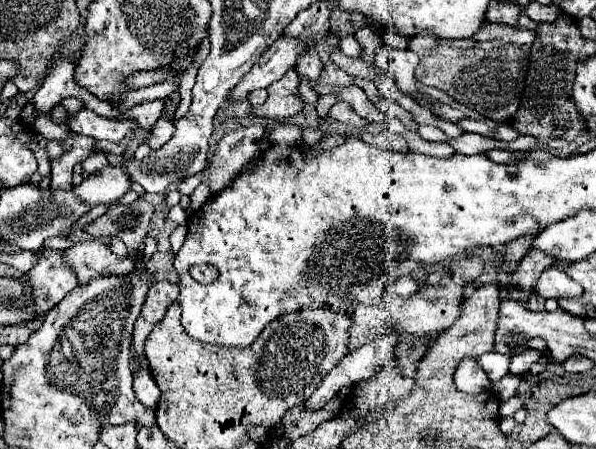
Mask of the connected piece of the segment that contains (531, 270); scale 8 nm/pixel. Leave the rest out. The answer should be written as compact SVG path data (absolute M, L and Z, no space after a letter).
M531 250L519 264L517 270L513 272L513 286L505 288L505 296L513 298L517 302L527 304L529 296L533 294L533 282L537 282L537 278L541 276L543 270L547 270L555 260L549 258L543 252Z

